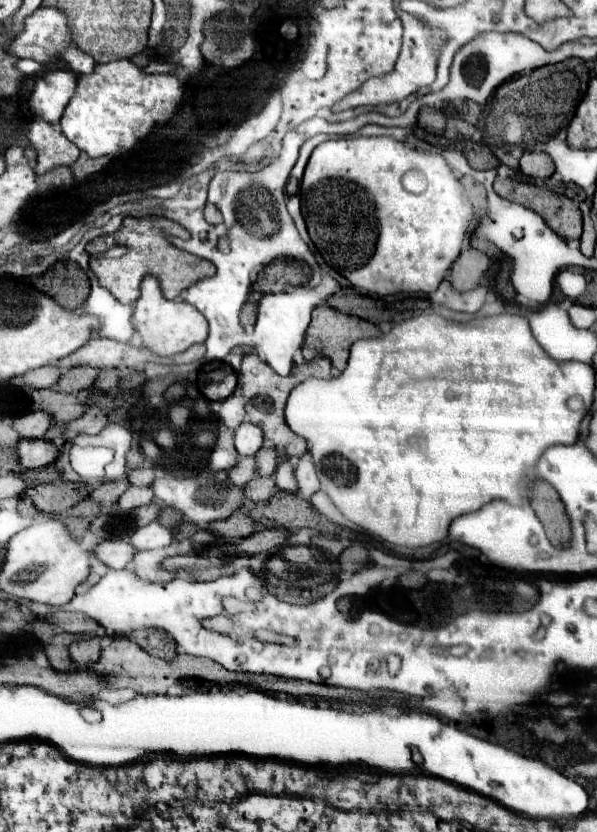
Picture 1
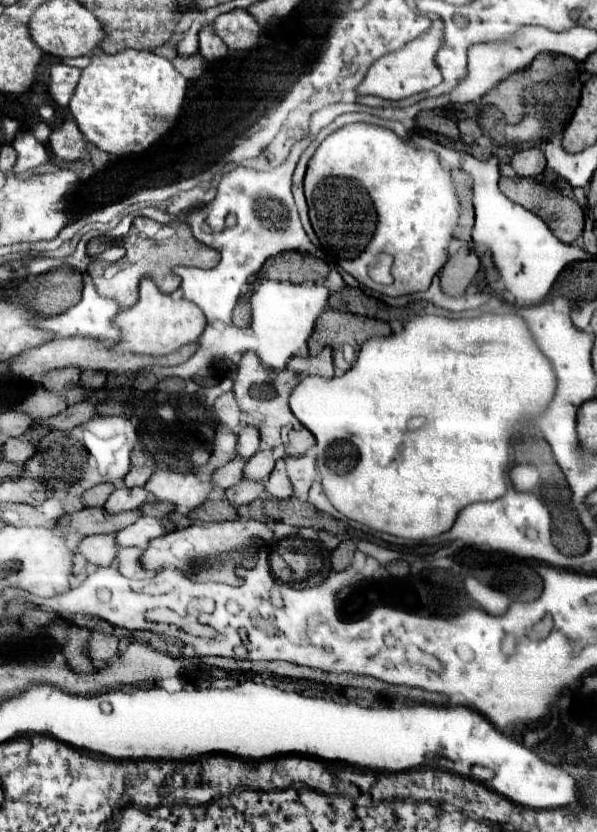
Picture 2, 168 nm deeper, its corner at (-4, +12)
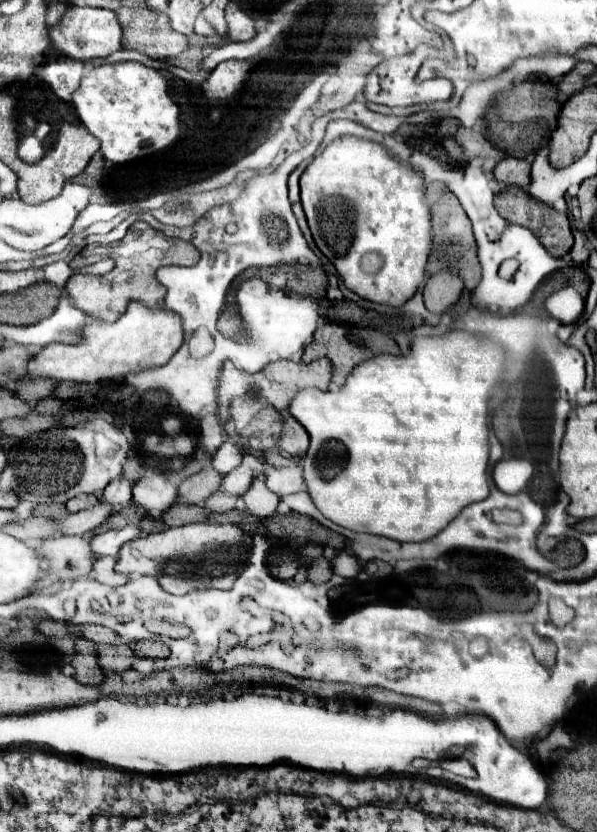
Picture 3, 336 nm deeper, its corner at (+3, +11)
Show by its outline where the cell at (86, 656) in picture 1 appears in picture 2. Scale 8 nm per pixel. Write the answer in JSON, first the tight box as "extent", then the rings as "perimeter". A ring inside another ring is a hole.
{"extent":[90,632,120,668],"perimeter":[[[92,632],[90,636],[90,658],[96,668],[106,668],[118,656],[120,640],[116,636],[102,636],[100,632]]]}

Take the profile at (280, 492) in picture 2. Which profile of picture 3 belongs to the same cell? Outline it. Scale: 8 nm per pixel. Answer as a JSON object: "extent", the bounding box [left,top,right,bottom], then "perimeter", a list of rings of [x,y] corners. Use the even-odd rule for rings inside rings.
{"extent":[243,475,279,519],"perimeter":[[[263,475],[255,477],[249,491],[243,495],[243,501],[245,501],[245,507],[255,517],[261,517],[261,519],[273,515],[277,505],[279,505],[279,497],[275,497],[275,493],[271,493],[267,489],[267,485],[263,485]]]}

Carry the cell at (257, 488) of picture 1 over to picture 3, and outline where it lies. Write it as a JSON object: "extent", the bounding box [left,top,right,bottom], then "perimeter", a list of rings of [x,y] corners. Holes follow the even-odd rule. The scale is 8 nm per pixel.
{"extent":[205,491,237,511],"perimeter":[[[217,491],[213,493],[207,501],[205,501],[205,507],[209,511],[229,511],[229,509],[235,509],[235,503],[237,503],[237,495],[231,495],[231,493],[223,493],[223,491]]]}

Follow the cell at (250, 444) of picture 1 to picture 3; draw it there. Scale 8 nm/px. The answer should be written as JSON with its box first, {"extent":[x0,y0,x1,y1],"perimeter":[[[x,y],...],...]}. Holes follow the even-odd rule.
{"extent":[213,441,243,475],"perimeter":[[[225,441],[219,449],[217,449],[217,453],[213,455],[213,469],[215,471],[219,471],[221,475],[227,475],[229,471],[233,471],[239,463],[241,463],[241,459],[243,459],[243,451],[241,451],[241,447],[237,445],[237,443],[233,443],[233,441]]]}

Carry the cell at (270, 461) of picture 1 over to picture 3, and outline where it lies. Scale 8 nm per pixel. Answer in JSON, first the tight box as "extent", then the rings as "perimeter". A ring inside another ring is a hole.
{"extent":[221,467,253,495],"perimeter":[[[239,467],[239,469],[225,475],[221,489],[227,493],[233,493],[233,495],[243,495],[249,489],[251,481],[253,481],[253,469],[247,471],[247,469]]]}

